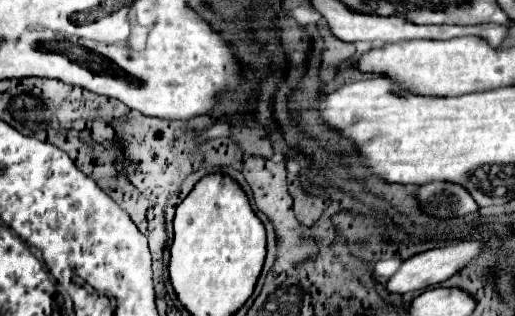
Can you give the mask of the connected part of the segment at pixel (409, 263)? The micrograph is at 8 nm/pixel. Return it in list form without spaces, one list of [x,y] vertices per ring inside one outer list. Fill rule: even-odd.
[[[459,241],[459,243],[453,243],[449,247],[443,247],[443,249],[431,249],[431,251],[419,253],[419,255],[401,263],[397,273],[387,281],[387,291],[395,293],[395,295],[405,295],[405,293],[421,291],[421,289],[431,287],[431,285],[439,285],[445,279],[449,279],[453,273],[457,273],[461,267],[471,263],[479,255],[479,251],[481,251],[479,241]]]

